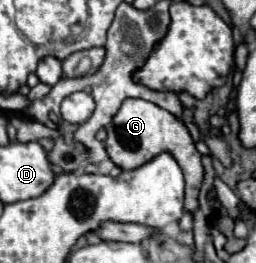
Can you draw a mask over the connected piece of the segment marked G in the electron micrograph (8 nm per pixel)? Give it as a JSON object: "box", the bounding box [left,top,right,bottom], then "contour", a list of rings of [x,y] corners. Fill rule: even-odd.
{"box":[105,99,203,215],"contour":[[[125,99],[113,121],[107,125],[105,149],[109,153],[109,159],[123,171],[137,169],[159,153],[171,153],[185,175],[185,211],[195,215],[195,211],[199,209],[199,189],[203,185],[203,165],[201,153],[195,149],[195,143],[181,119],[145,99]]]}

